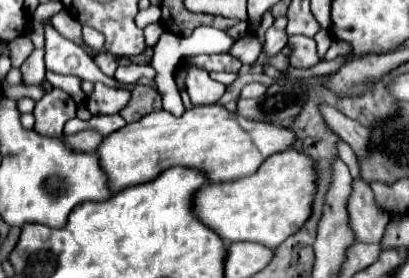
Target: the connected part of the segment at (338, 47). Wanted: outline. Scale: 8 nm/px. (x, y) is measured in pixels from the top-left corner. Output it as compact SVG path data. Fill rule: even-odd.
M334 39L325 55L325 60L330 61L337 58L338 55L348 55L348 53L352 53L352 45L350 45L350 43L346 43L346 41Z

